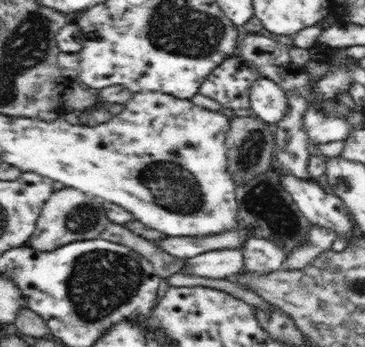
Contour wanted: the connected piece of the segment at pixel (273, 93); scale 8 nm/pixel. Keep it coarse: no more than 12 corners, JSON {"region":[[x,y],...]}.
{"region":[[270,79],[249,87],[251,114],[273,126],[287,95]]}

